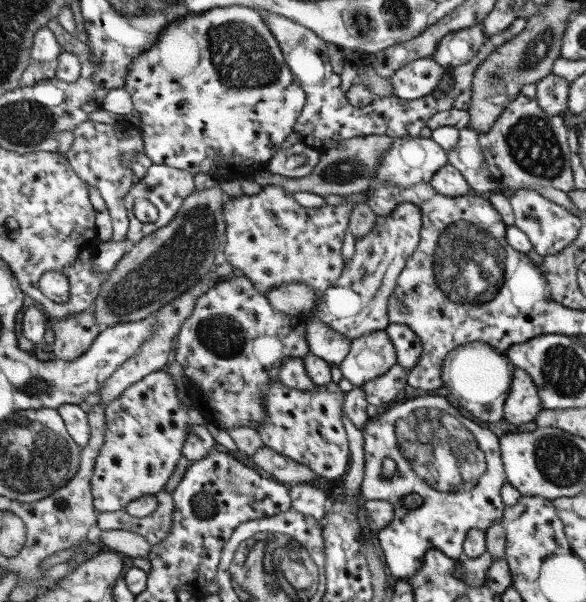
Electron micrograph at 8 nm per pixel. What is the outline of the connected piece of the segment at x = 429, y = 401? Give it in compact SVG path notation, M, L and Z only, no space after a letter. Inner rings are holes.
M427 394L400 403L387 411L382 410L377 416L369 419L363 430L363 439L365 471L361 492L367 500L389 501L397 512L395 518L384 529L378 531L378 541L386 558L386 566L394 577L407 580L415 576L423 568L425 557L433 548L440 549L445 556L452 559L461 557L468 531L487 530L487 527L491 527L501 518L504 504L500 497L500 488L506 483L506 476L500 459L497 436L493 436L491 430L485 430L461 416L451 406L451 402L447 402L447 398L443 400L441 396ZM385 458L391 458L397 463L392 477L385 476ZM413 494L420 495L423 500L419 509L404 507L404 498Z

